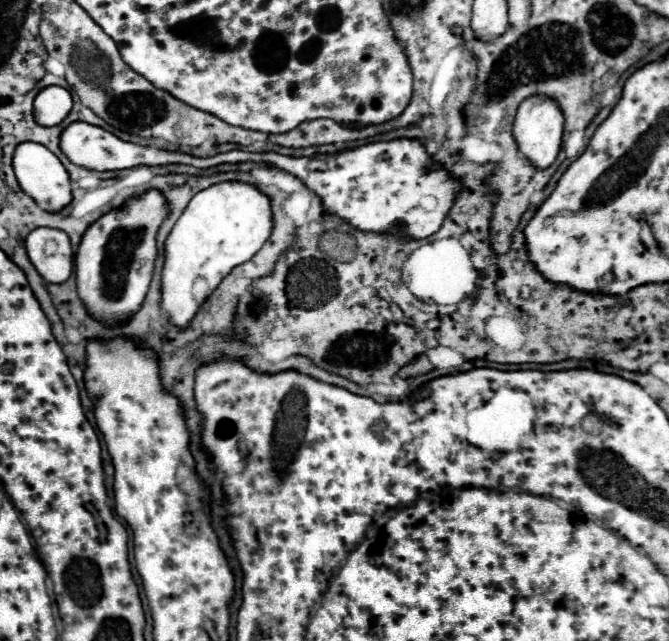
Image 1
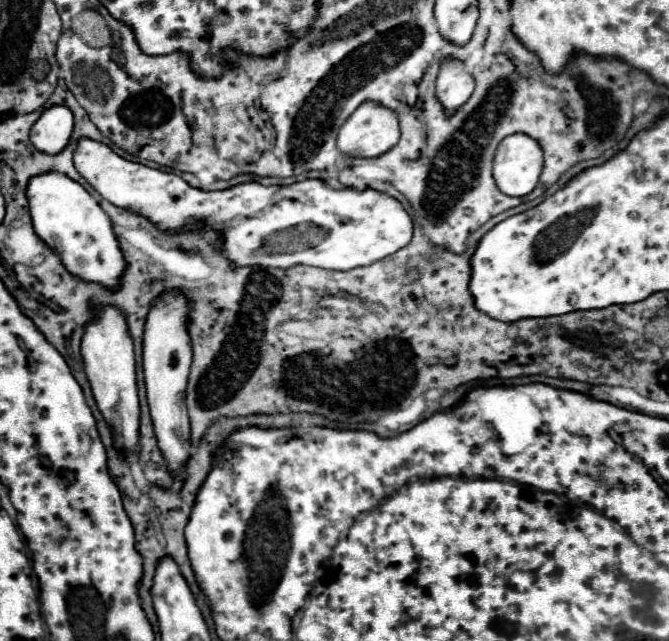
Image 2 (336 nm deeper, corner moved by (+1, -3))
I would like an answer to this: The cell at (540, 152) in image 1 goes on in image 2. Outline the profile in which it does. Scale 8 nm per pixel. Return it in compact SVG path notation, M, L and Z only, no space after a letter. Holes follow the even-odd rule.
M517 132L505 136L499 142L493 160L493 178L503 194L529 194L537 186L541 170L543 150L539 148L537 140L531 140L531 136Z

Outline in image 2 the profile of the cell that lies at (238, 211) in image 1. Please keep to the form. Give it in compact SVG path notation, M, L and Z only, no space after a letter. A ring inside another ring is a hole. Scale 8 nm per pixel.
M167 292L167 296L159 296L159 300L151 304L143 334L143 368L147 400L159 448L171 472L179 476L191 452L189 418L185 406L185 388L191 368L191 336L187 336L187 300L183 300L179 292Z

